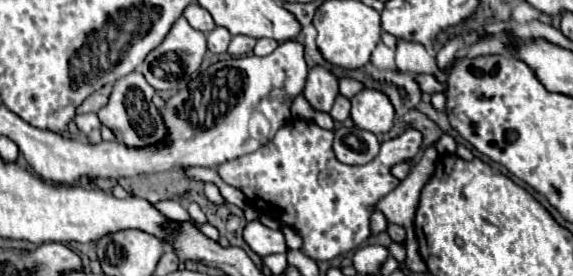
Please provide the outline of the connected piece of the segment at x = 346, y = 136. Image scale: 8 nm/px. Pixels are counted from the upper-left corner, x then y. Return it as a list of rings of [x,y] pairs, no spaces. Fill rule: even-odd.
[[[341,126],[339,130],[335,130],[333,150],[335,150],[337,160],[343,164],[367,164],[379,154],[379,142],[377,142],[377,136],[373,132],[359,130],[357,126]]]

